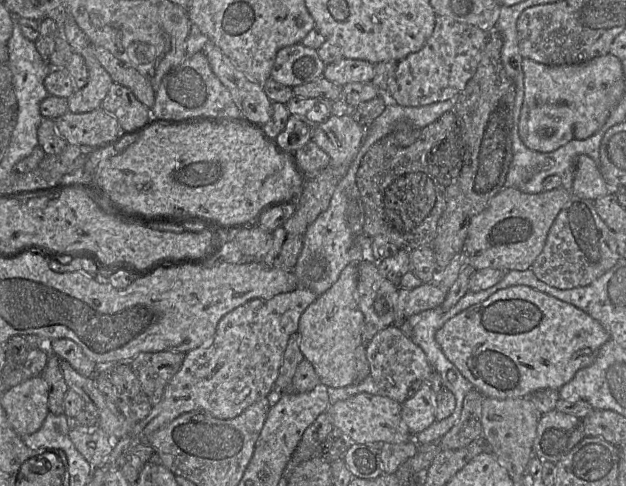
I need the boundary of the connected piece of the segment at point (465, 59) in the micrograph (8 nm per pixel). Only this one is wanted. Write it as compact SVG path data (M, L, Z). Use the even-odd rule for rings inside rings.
M437 16L434 31L424 47L398 62L398 68L388 84L386 104L397 103L406 107L418 107L446 100L454 102L457 95L464 90L468 81L476 73L486 46L487 33L475 25L458 22L448 16Z

